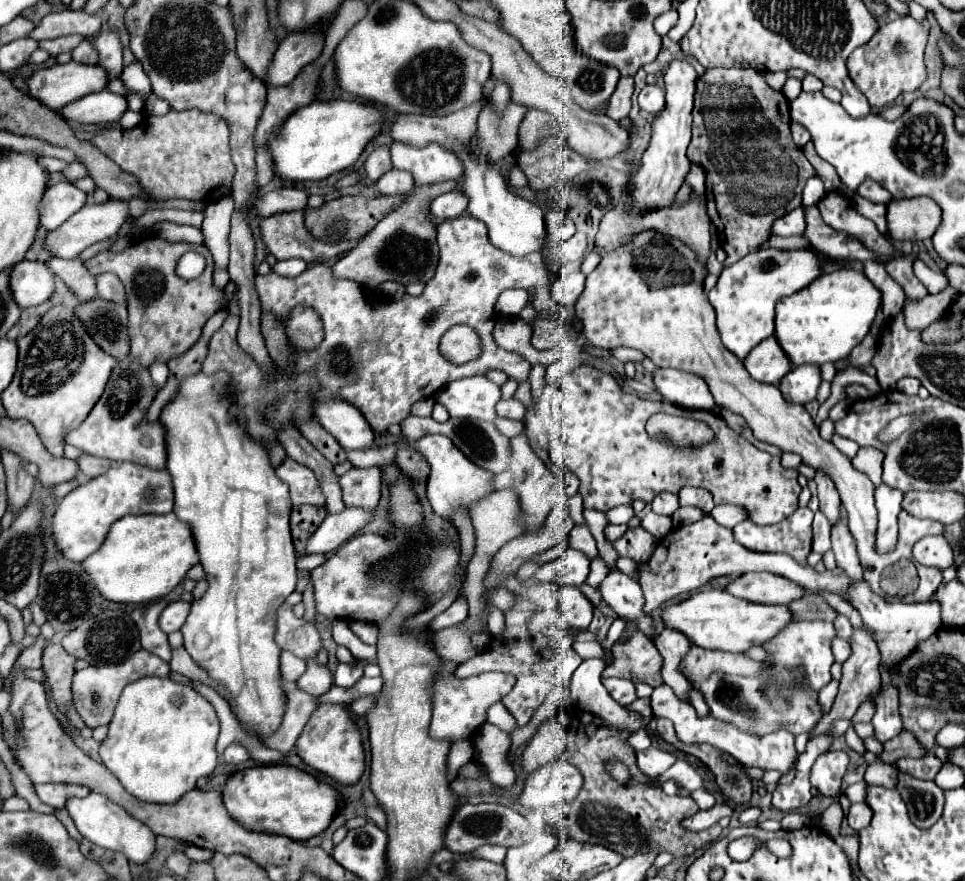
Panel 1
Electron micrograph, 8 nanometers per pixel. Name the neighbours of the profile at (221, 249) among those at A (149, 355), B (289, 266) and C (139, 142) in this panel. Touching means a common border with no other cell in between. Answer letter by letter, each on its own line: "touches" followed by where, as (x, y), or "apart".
A: touches (211, 255)
B: apart
C: touches (219, 199)

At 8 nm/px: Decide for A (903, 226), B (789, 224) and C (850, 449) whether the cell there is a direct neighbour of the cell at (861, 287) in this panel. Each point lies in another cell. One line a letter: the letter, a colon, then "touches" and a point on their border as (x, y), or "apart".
A: apart
B: apart
C: apart

